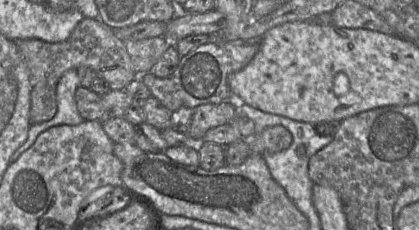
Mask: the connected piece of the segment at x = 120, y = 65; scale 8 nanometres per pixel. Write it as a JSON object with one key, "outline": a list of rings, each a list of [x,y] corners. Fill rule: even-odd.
{"outline":[[[85,18],[73,30],[70,37],[62,42],[49,43],[39,39],[16,40],[18,50],[27,64],[31,83],[30,125],[51,120],[57,112],[56,88],[61,76],[69,69],[88,67],[109,84],[111,90],[123,90],[138,75],[134,72],[131,59],[122,42],[114,33],[114,29],[103,24],[99,19]]]}

